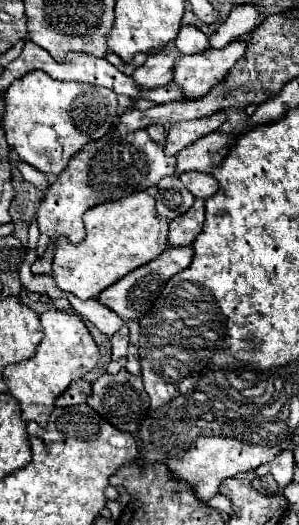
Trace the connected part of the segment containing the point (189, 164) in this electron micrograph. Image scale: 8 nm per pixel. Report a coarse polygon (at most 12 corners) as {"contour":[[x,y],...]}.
{"contour":[[213,132],[177,154],[175,174],[209,172],[233,144]]}

